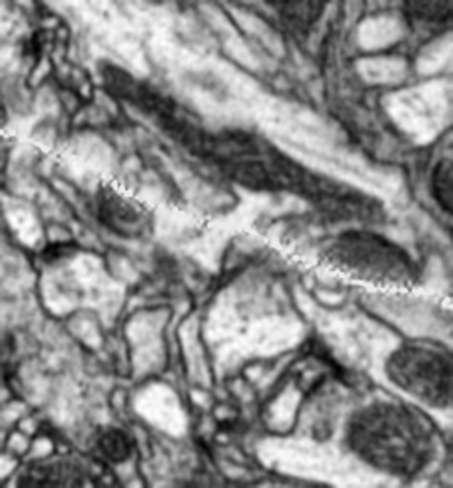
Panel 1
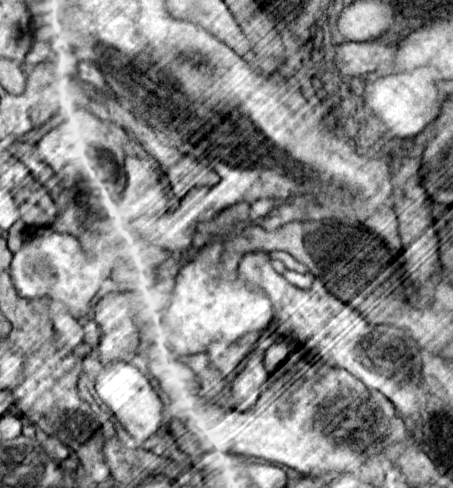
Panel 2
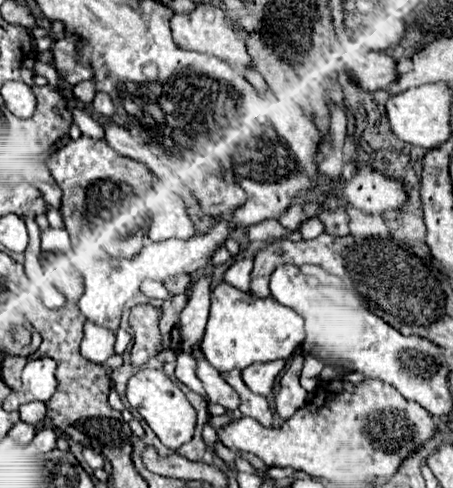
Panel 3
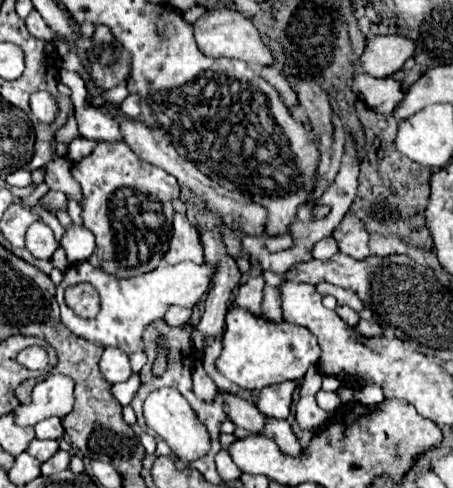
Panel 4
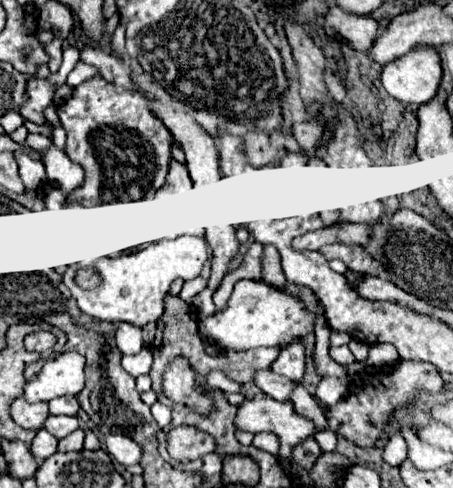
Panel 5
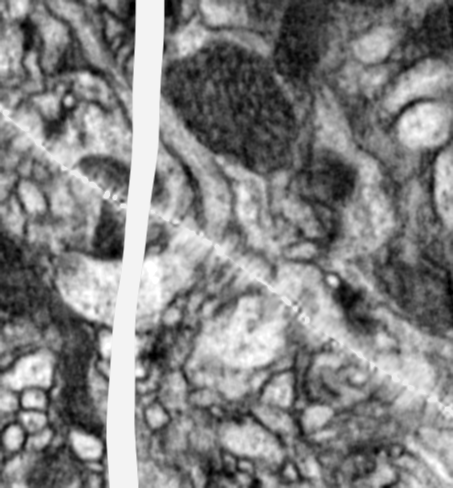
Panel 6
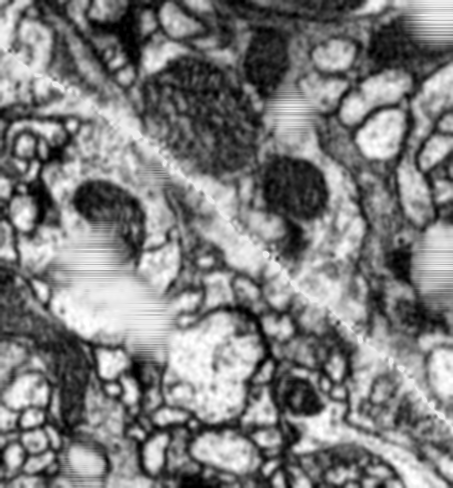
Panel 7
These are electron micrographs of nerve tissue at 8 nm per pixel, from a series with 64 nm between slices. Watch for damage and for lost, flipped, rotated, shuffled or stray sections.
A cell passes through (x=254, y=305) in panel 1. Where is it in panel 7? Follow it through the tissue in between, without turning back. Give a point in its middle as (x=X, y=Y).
(x=209, y=364)

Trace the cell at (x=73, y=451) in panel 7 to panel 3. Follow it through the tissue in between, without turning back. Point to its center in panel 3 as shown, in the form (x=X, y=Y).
(x=94, y=460)

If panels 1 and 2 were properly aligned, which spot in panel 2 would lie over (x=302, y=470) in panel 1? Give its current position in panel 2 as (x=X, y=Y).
(x=263, y=448)

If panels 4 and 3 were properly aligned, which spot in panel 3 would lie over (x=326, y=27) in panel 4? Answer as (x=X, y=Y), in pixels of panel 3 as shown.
(x=300, y=20)

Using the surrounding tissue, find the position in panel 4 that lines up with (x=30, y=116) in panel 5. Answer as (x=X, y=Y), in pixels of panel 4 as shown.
(x=43, y=173)

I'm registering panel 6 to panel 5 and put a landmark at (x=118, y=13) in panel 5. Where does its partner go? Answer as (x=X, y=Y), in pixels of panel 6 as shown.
(x=120, y=41)

